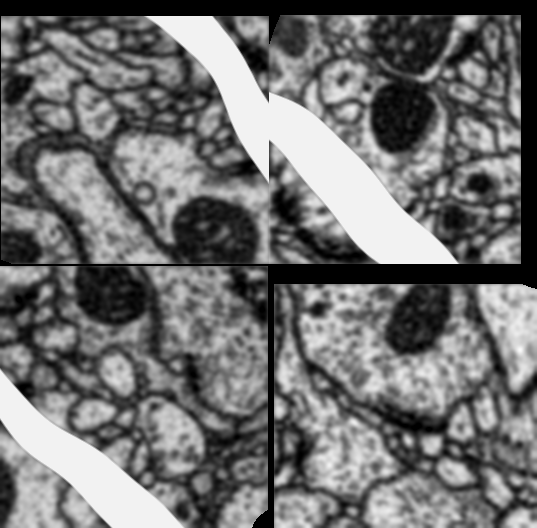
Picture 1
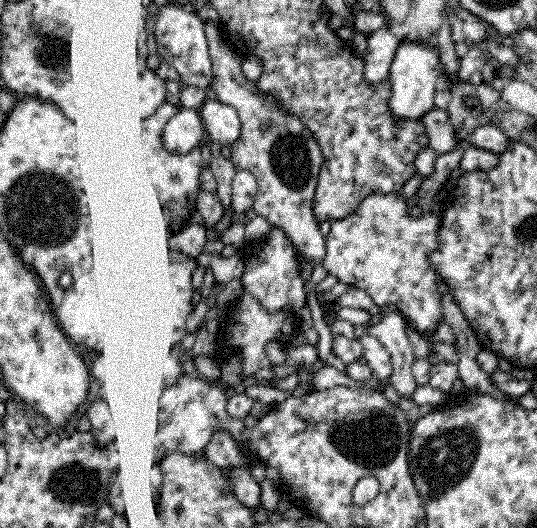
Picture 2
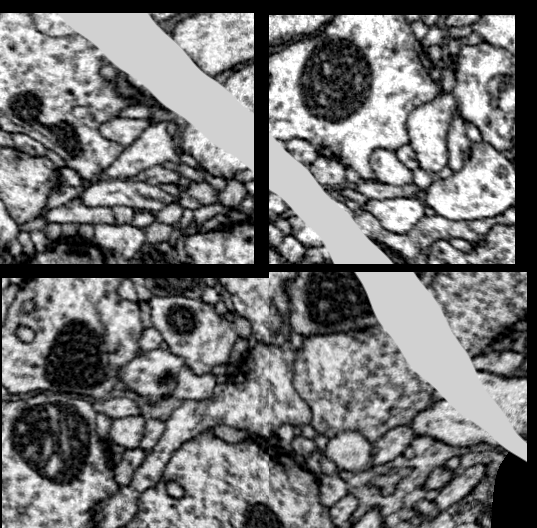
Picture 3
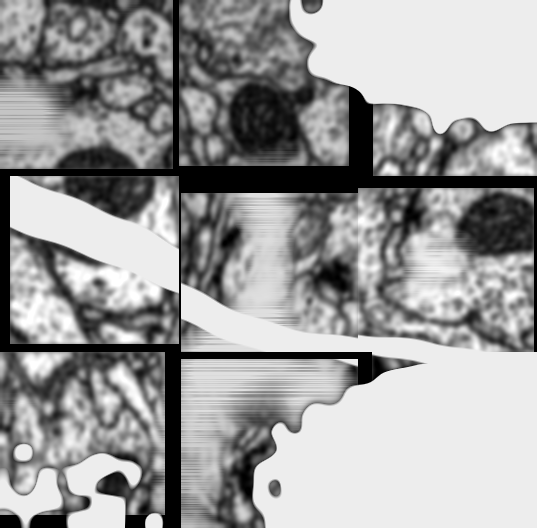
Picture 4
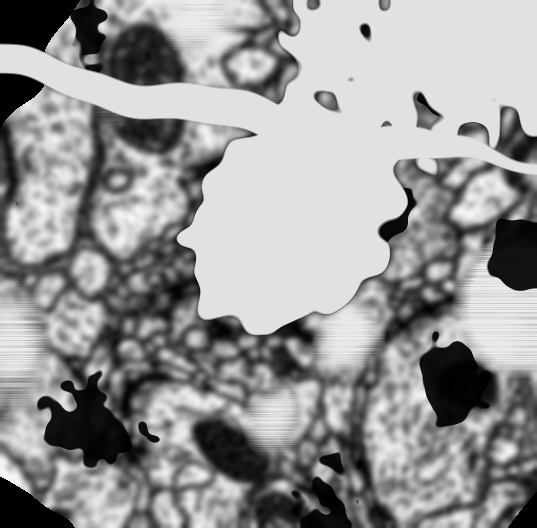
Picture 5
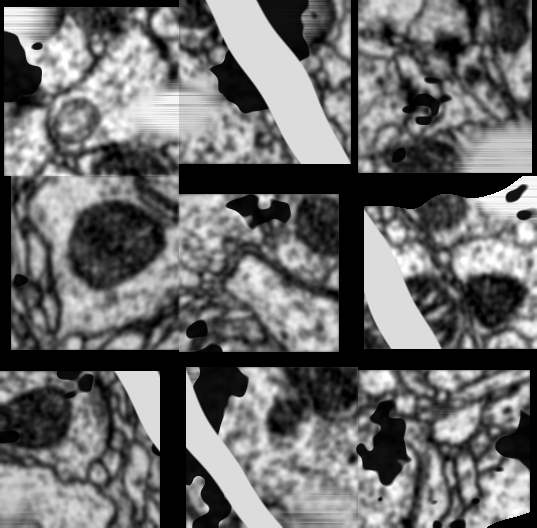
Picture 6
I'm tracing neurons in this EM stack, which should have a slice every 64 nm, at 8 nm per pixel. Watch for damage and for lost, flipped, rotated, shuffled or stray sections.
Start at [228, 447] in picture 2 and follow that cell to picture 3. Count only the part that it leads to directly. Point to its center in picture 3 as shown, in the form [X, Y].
[124, 191]

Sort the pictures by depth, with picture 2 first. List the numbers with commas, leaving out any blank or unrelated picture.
2, 5, 1, 3, 4, 6

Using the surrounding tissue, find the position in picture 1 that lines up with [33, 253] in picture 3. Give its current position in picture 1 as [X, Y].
[294, 225]

